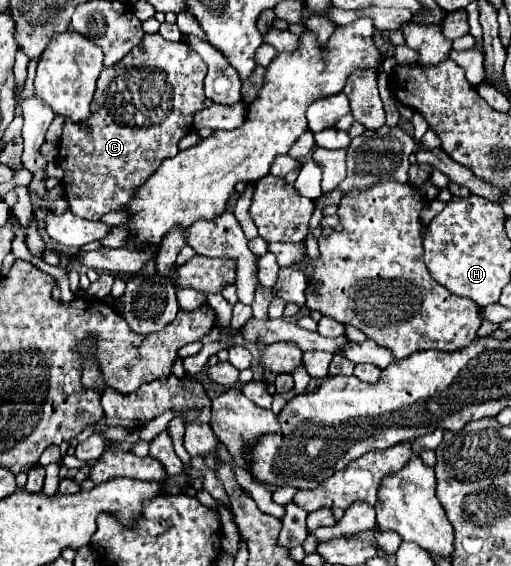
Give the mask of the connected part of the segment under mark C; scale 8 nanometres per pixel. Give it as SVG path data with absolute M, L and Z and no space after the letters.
M159 33L143 35L141 43L133 47L125 59L113 67L105 67L97 79L97 89L91 103L91 117L85 123L73 123L65 119L63 135L59 141L57 165L63 169L63 189L73 215L99 221L101 215L109 211L119 211L133 197L133 191L149 179L149 175L161 165L163 159L179 153L177 141L185 137L193 127L193 115L205 105L203 79L207 75L207 65L203 59L191 51L183 41L165 41Z

